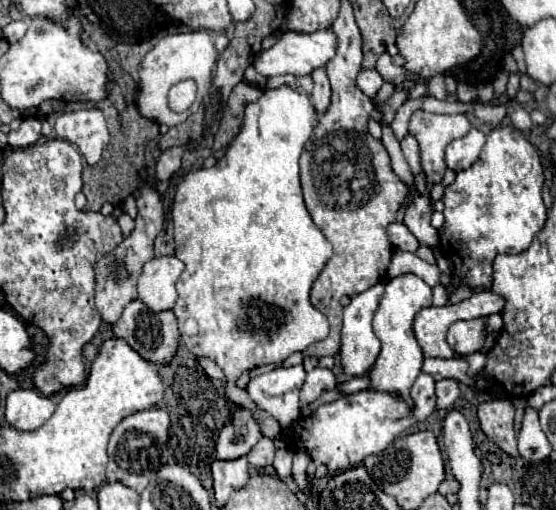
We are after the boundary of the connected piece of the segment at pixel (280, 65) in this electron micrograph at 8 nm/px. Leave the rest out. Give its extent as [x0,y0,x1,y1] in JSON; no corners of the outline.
[253,29,337,77]

